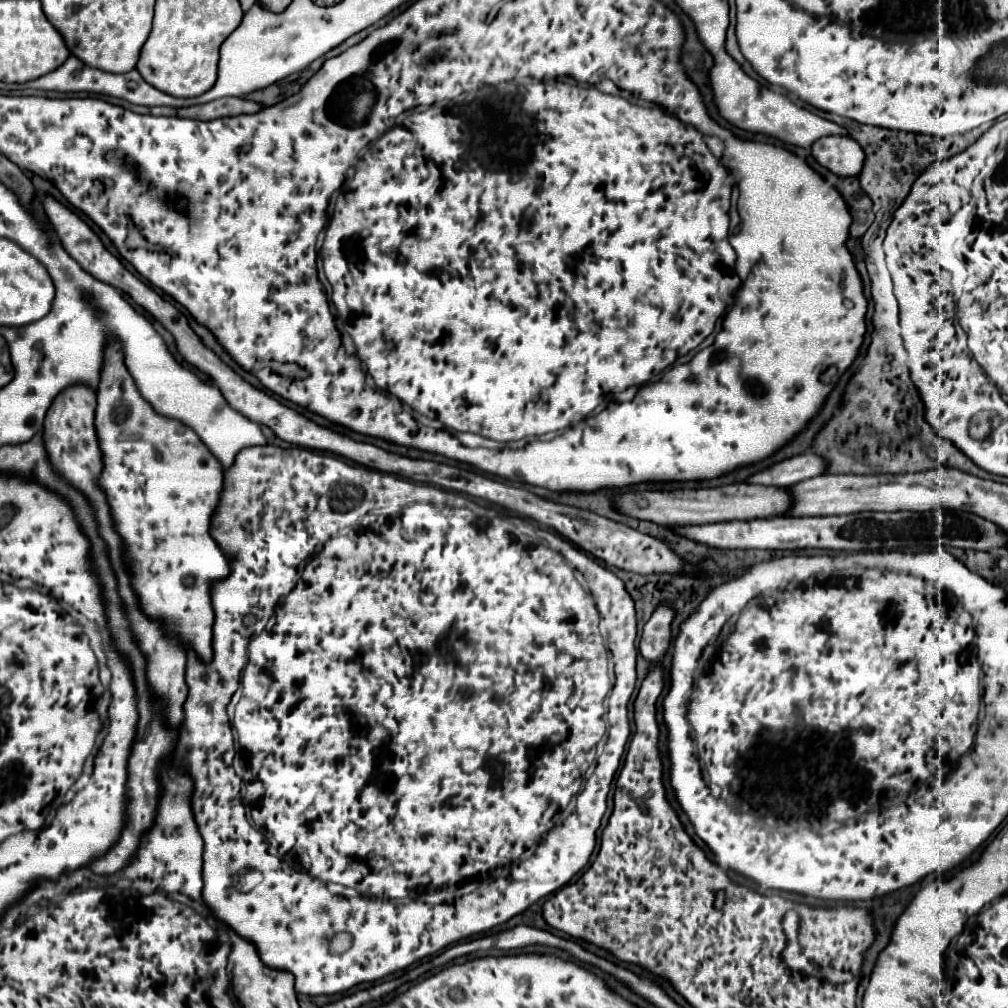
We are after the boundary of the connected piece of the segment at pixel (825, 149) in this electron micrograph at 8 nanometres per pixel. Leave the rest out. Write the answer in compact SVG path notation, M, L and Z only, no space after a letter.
M829 136L811 146L815 160L835 176L859 176L863 168L863 150L849 136Z

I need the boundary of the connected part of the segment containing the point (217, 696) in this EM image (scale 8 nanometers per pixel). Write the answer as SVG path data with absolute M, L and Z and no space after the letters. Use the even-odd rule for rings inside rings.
M271 444L243 448L233 466L223 470L223 490L211 520L211 536L227 558L231 558L231 572L211 586L211 604L215 610L211 662L203 662L195 652L187 652L185 682L189 694L183 704L185 720L175 748L175 764L193 780L191 810L205 840L203 902L217 920L251 942L269 968L291 972L299 994L331 996L343 994L357 984L379 982L389 974L407 970L425 956L435 956L449 944L505 924L539 898L569 884L595 850L595 834L607 810L607 794L629 738L627 702L636 686L638 650L635 647L637 612L625 584L574 544L563 540L557 544L557 550L551 550L519 532L517 526L501 514L473 512L455 506L453 494L437 487L407 482L393 474L377 474L377 470L351 466L339 458L321 456L307 448L277 448ZM239 682L243 682L243 696L235 708L235 730L243 752L245 798L249 798L251 818L259 830L251 828L245 816L245 806L239 796L241 778L231 766L235 750L225 708L235 688L239 688ZM573 796L577 796L577 800L583 796L583 804L575 806L563 820L563 810ZM267 844L281 852L281 858L269 854ZM529 850L533 850L533 854L525 858ZM263 856L265 884L251 892L237 892L231 886L231 874L243 868L261 872ZM321 880L345 884L361 892L361 896L345 898L331 894ZM465 884L477 884L477 888L469 894L457 895L457 890ZM419 886L425 892L455 892L456 896L441 904L427 904L421 900L399 902L399 898L417 892ZM339 930L353 934L353 946L341 956L331 956L327 952L329 938Z

